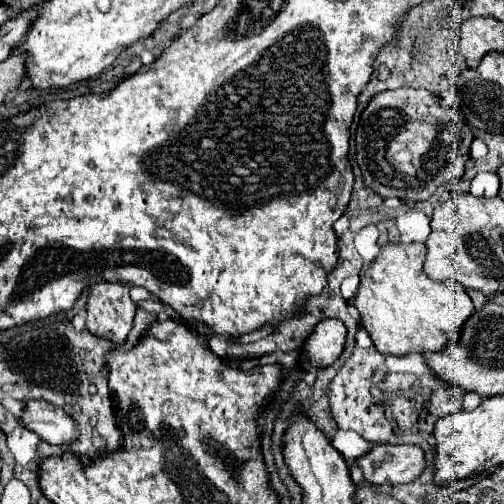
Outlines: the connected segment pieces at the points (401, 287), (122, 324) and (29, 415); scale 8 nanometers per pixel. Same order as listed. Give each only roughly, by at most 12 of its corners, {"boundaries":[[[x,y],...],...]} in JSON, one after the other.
{"boundaries":[[[421,242],[383,244],[355,292],[383,354],[437,352],[473,302],[423,272]],[[99,282],[87,328],[119,346],[133,328],[131,286]],[[25,400],[21,422],[49,444],[79,438],[75,418],[45,400]]]}

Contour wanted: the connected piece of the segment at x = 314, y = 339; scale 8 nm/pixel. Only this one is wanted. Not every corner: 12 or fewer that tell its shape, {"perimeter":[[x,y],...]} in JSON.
{"perimeter":[[323,318],[301,350],[315,368],[339,358],[347,330]]}

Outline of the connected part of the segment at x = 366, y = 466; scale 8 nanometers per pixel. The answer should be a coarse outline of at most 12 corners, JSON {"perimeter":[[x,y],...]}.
{"perimeter":[[373,446],[355,460],[371,484],[403,484],[425,468],[419,446]]}

